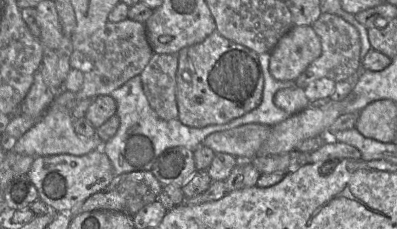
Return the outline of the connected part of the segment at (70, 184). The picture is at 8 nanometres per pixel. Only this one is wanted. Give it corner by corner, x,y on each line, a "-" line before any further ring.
99,148
82,156
59,154
37,157
28,176
42,201
57,213
69,213
91,195
108,186
116,175
109,157

